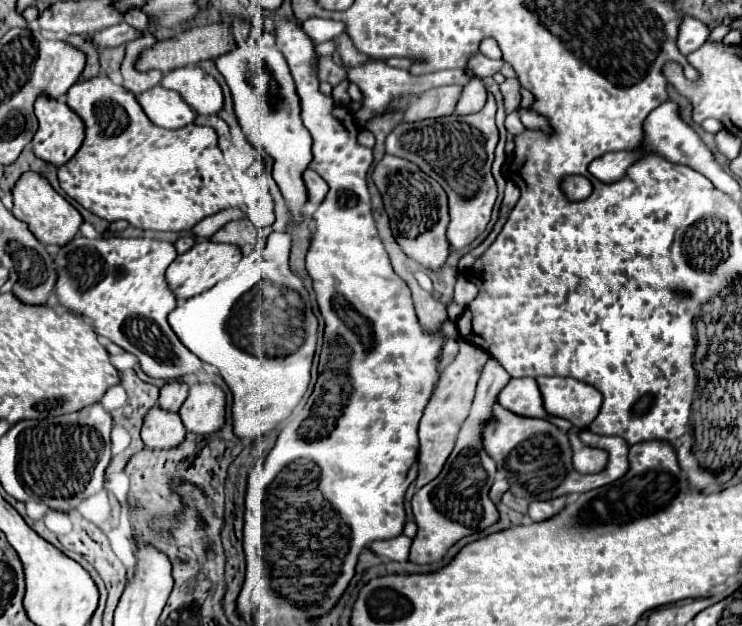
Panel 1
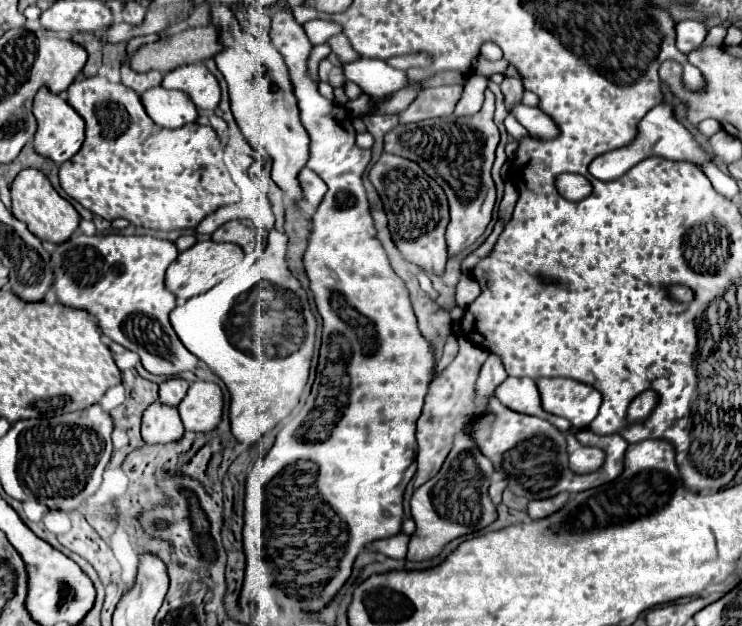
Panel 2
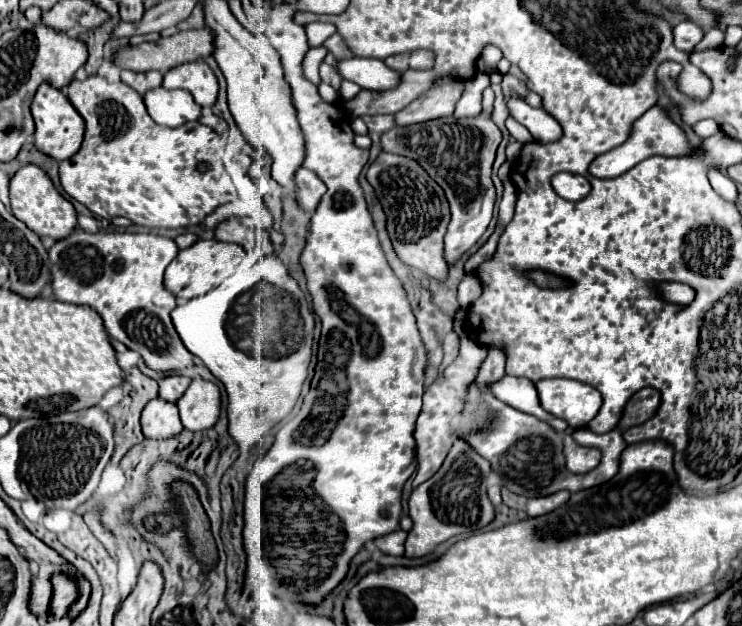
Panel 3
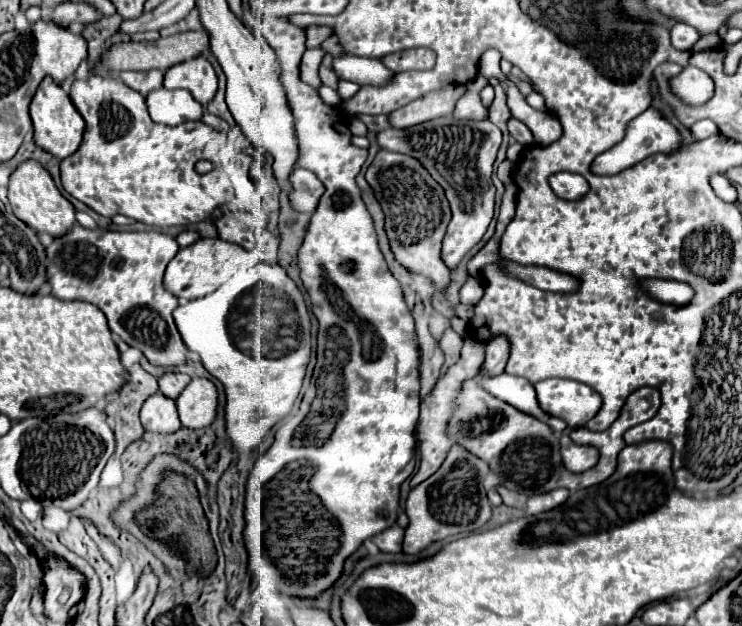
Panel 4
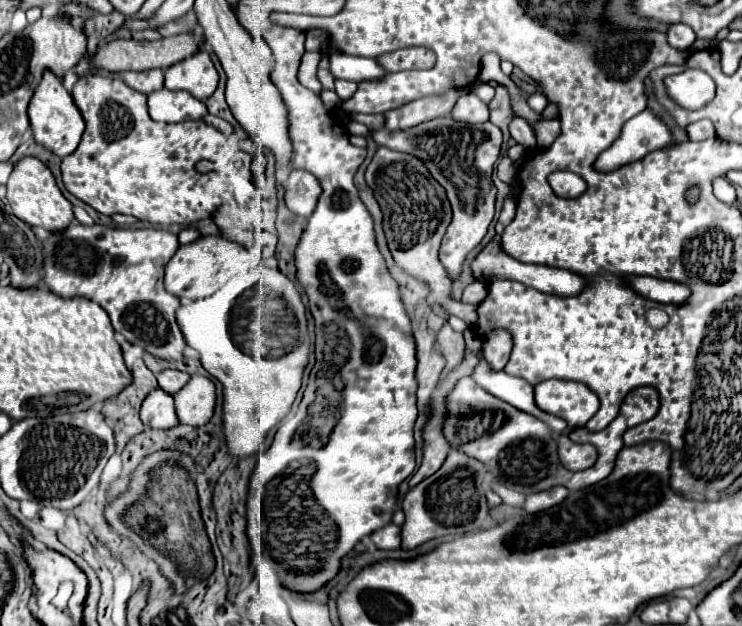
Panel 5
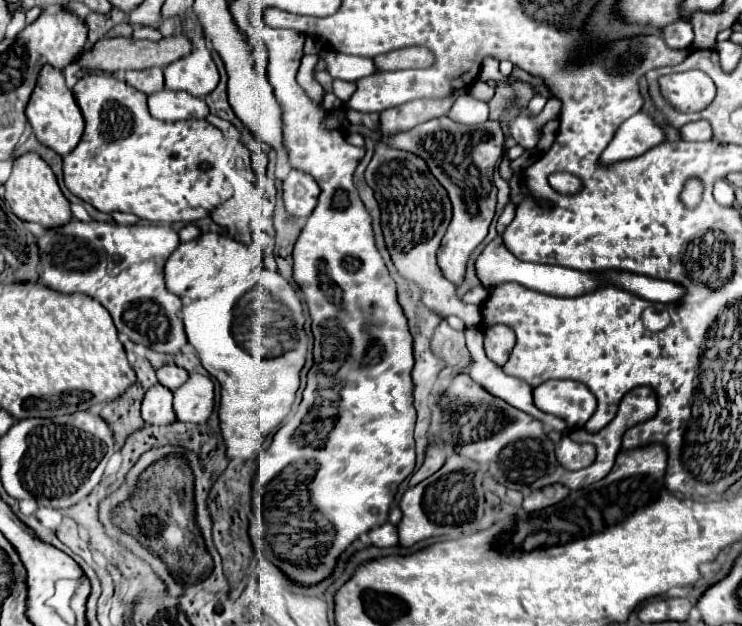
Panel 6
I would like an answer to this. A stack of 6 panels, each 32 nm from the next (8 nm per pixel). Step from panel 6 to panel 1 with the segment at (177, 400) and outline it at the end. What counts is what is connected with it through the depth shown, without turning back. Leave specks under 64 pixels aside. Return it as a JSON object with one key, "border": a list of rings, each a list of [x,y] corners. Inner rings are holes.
{"border":[[[194,384],[180,408],[180,418],[188,432],[212,434],[224,424],[226,396],[216,384]]]}

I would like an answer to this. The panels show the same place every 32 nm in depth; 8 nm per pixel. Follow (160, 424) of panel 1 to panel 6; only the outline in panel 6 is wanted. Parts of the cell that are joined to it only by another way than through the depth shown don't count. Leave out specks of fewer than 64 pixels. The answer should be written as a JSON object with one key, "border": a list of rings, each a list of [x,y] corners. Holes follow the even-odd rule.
{"border":[[[160,382],[148,390],[142,402],[142,418],[148,424],[170,424],[176,420],[172,410],[172,392],[164,390]]]}

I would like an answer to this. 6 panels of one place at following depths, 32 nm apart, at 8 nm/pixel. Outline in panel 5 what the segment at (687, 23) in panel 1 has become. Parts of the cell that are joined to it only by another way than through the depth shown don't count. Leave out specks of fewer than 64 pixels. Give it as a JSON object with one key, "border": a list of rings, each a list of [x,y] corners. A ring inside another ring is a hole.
{"border":[[[672,24],[668,28],[666,36],[668,36],[668,44],[678,50],[688,50],[696,40],[696,36],[688,24]]]}

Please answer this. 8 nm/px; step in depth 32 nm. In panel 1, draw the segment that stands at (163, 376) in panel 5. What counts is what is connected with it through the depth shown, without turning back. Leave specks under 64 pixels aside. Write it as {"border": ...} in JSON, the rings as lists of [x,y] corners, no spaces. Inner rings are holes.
{"border":[[[172,380],[172,382],[166,382],[160,388],[160,400],[158,400],[158,404],[162,408],[166,408],[166,410],[178,412],[178,408],[182,406],[182,402],[184,402],[186,396],[188,396],[188,384]]]}

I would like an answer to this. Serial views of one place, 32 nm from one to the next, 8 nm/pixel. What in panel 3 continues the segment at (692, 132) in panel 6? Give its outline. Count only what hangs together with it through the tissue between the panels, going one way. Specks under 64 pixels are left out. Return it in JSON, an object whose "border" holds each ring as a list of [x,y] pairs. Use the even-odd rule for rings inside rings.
{"border":[[[700,120],[700,122],[696,122],[692,128],[694,128],[694,132],[696,132],[700,138],[708,138],[708,136],[712,136],[712,134],[716,134],[716,132],[720,130],[714,120]]]}

